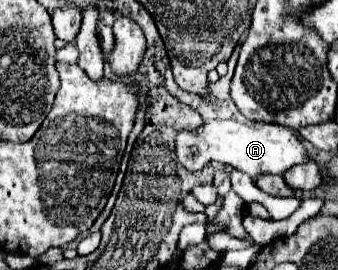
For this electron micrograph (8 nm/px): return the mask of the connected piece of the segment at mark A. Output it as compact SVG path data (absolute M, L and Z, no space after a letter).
M213 120L205 122L195 134L181 132L177 136L177 158L179 164L183 164L191 172L197 172L205 164L217 160L249 174L253 180L263 172L283 174L287 168L311 160L305 144L299 140L295 130L283 124L267 124L267 122L241 124L237 120Z

